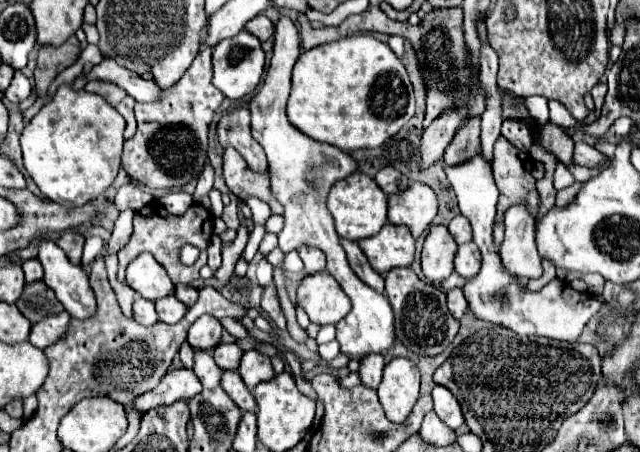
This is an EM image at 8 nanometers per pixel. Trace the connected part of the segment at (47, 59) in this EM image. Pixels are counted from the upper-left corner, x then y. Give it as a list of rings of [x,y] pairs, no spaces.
[[[72,36],[58,48],[40,48],[38,66],[34,70],[38,96],[46,94],[46,90],[48,90],[50,82],[56,78],[56,74],[66,70],[68,66],[72,66],[78,60],[78,54],[80,54],[80,48],[78,48],[76,36]]]

